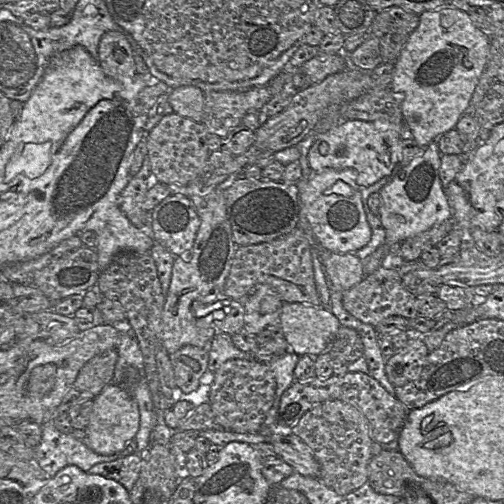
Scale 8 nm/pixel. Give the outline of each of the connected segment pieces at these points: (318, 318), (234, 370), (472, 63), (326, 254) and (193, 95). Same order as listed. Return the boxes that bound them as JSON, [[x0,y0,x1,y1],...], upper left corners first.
[[280,302,341,356],[208,359,276,434],[390,7,490,148],[318,249,364,296],[169,86,205,122]]

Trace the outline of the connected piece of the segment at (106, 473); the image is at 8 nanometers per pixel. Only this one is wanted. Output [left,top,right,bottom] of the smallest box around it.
[88,453,142,491]

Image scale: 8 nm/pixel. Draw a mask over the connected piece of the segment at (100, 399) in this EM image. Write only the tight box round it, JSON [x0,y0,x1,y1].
[84,383,139,455]

